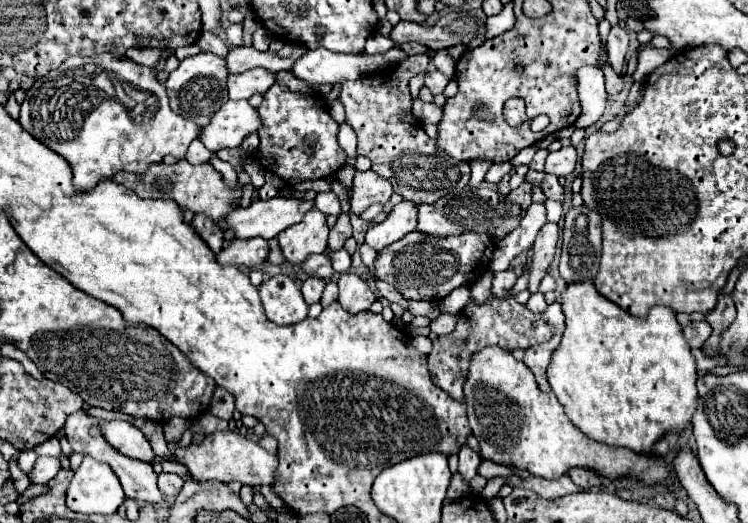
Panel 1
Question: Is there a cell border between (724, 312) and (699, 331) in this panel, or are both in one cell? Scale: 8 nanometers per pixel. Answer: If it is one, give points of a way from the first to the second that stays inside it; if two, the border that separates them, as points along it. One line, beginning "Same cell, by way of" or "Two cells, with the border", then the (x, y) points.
Two cells, with the border (703, 349), (706, 340), (708, 340), (712, 333), (712, 327), (710, 326), (710, 324), (708, 324), (708, 322), (706, 322), (706, 319)

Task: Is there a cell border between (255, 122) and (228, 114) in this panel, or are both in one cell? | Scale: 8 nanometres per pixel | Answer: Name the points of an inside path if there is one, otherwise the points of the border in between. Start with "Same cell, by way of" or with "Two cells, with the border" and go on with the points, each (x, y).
Same cell, by way of (231, 112)

